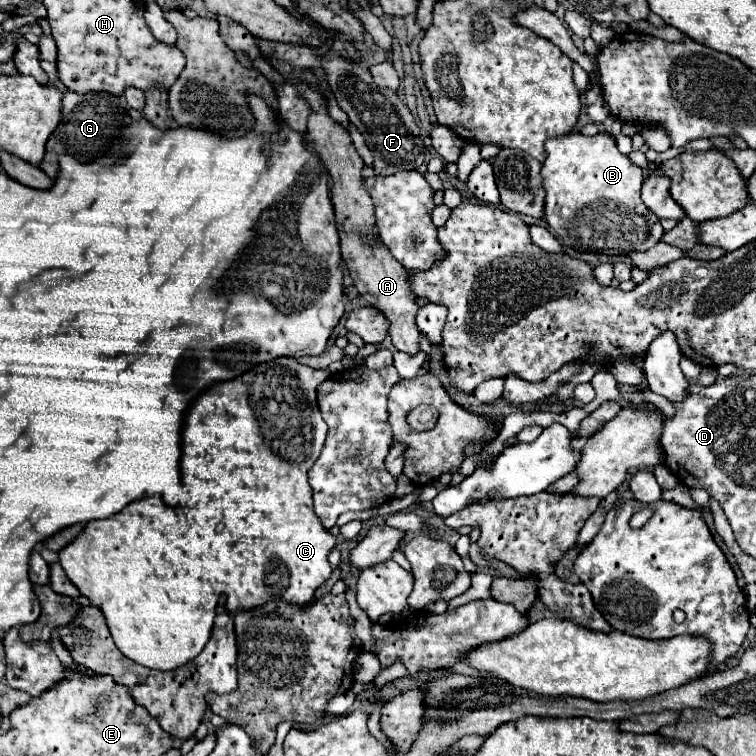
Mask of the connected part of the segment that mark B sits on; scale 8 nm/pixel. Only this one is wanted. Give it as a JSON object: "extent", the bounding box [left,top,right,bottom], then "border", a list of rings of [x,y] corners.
{"extent":[542,133,664,255],"border":[[[582,133],[552,137],[546,141],[546,153],[548,157],[542,163],[542,179],[546,189],[546,223],[566,247],[574,251],[604,255],[628,255],[632,251],[648,251],[660,241],[664,233],[660,219],[640,199],[644,173],[630,161],[628,155],[618,151],[610,133],[598,133],[594,137],[584,137]]]}

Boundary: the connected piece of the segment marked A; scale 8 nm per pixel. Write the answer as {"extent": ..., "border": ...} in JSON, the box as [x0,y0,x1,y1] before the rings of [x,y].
{"extent":[294,83,420,355],"border":[[[294,83],[300,93],[308,99],[312,107],[312,115],[308,117],[308,147],[314,149],[320,159],[324,161],[330,181],[332,181],[332,203],[336,211],[336,225],[340,231],[340,243],[342,243],[342,257],[346,261],[346,267],[350,271],[350,277],[354,279],[354,285],[360,293],[360,297],[376,307],[388,321],[390,321],[390,339],[392,345],[408,355],[420,353],[420,331],[416,331],[416,295],[408,283],[408,273],[396,259],[392,259],[390,251],[384,247],[378,231],[376,231],[376,219],[374,219],[374,203],[364,187],[362,167],[364,161],[358,155],[350,133],[342,129],[338,123],[332,121],[332,117],[326,111],[324,99],[316,95],[314,91],[308,91],[308,87],[300,87],[300,83]]]}

